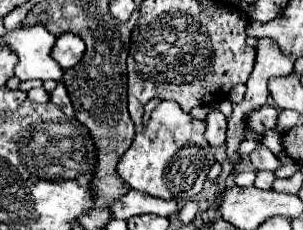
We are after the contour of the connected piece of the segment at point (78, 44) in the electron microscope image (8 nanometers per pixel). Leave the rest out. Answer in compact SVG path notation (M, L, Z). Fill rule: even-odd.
M64 33L56 39L56 45L52 49L52 57L64 67L64 69L70 69L74 65L80 63L82 55L84 55L86 47L84 47L84 41L74 35L74 33Z

